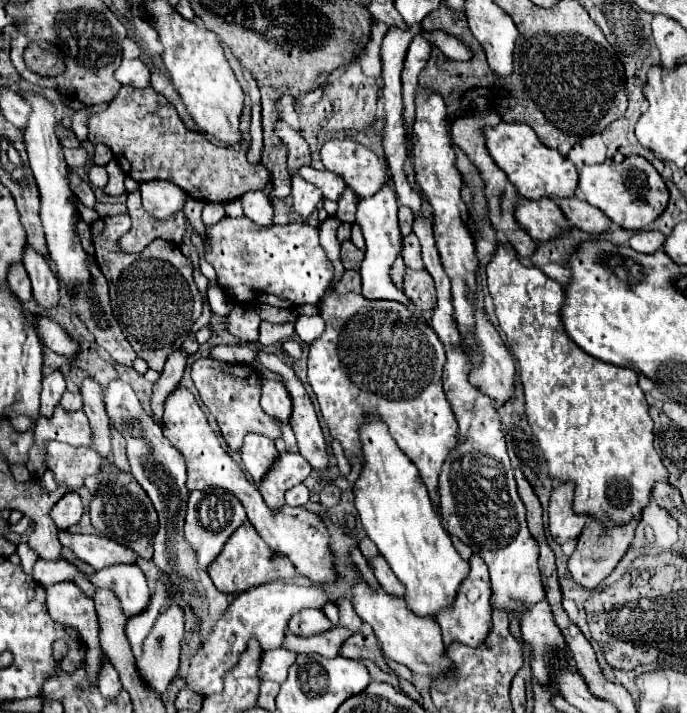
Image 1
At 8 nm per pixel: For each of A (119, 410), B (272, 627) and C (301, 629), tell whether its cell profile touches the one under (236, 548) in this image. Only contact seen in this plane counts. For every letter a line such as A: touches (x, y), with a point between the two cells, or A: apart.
A: touches (216, 586)
B: touches (261, 584)
C: apart

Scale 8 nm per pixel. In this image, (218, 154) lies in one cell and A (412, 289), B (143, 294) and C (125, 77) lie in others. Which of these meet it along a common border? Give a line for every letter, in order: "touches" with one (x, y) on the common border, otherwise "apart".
A: apart
B: apart
C: touches (136, 86)

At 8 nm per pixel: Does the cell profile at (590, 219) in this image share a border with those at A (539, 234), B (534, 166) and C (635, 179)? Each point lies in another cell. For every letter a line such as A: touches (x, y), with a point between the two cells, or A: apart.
A: touches (561, 211)
B: touches (564, 196)
C: touches (598, 209)

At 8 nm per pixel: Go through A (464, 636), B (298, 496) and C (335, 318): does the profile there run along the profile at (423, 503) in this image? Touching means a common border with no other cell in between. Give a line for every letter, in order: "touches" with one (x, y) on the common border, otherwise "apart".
A: touches (457, 591)
B: apart
C: touches (402, 451)

